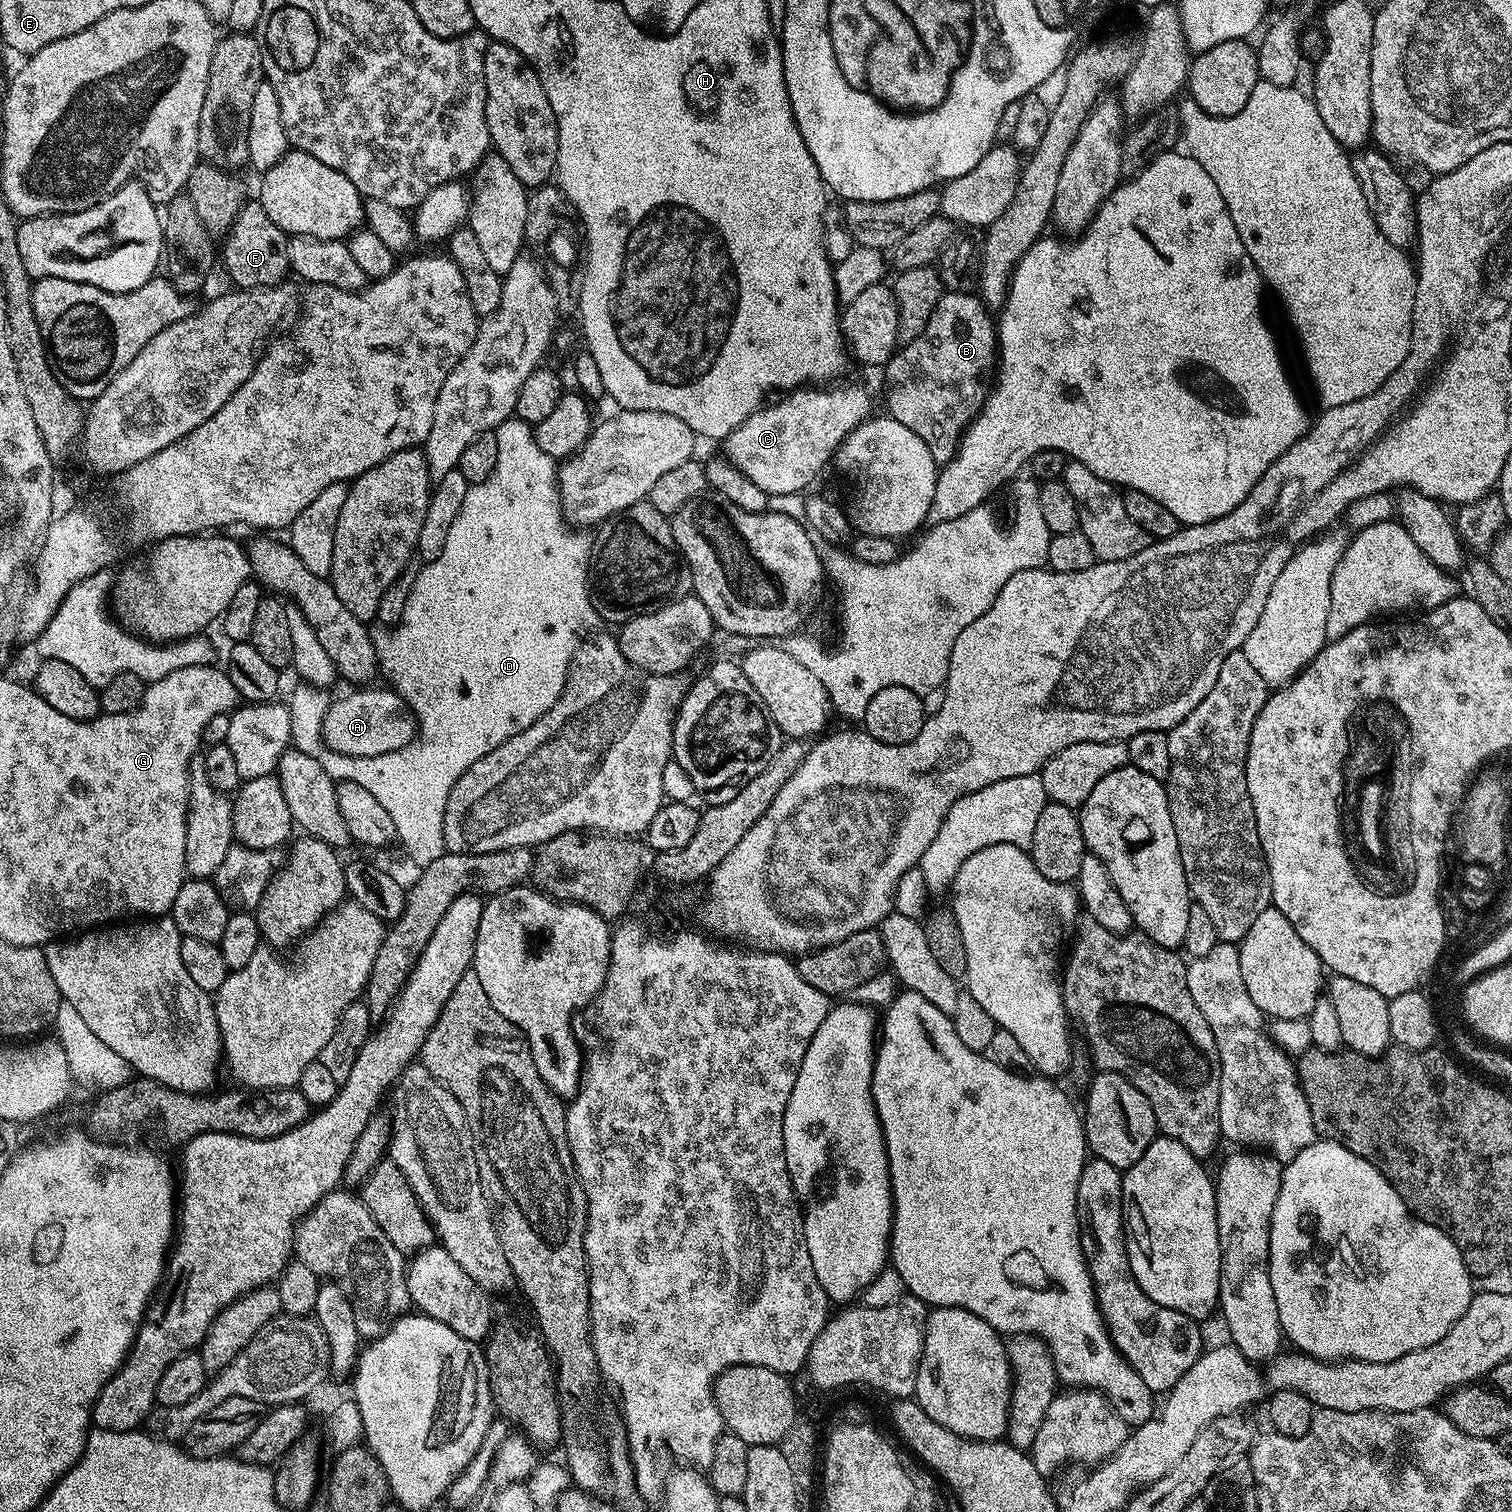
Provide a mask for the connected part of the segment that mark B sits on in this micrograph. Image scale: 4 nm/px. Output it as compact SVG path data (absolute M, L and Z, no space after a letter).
M968 290L945 291L926 330L883 365L887 415L914 430L938 466L948 464L956 459L961 436L988 397L997 367L998 324L988 305Z

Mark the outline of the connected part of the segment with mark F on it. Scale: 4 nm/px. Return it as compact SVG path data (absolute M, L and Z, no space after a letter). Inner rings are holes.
M249 199L238 210L238 218L234 218L232 229L223 237L222 262L233 280L235 287L240 290L254 288L272 288L276 284L285 283L289 275L288 242L289 235L278 226L274 226L270 214L266 214L266 206L260 204L259 199Z

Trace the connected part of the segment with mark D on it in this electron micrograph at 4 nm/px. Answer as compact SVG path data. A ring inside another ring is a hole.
M509 418L495 428L496 441L498 442L498 466L494 466L494 474L486 478L486 482L471 485L466 494L466 502L462 502L462 510L450 526L450 534L446 538L446 546L442 554L438 554L436 560L429 560L423 565L424 569L414 576L414 583L408 602L404 607L404 613L400 615L396 628L393 632L386 629L375 629L374 639L376 641L376 659L379 671L382 676L389 680L387 682L395 692L404 699L410 706L410 710L416 716L416 727L418 738L413 740L407 748L394 750L393 753L379 754L378 757L364 757L364 768L344 768L344 782L357 784L363 789L374 794L378 803L390 818L394 818L396 827L396 840L404 843L410 859L416 866L423 866L442 858L445 854L444 846L444 815L446 814L446 798L450 798L450 790L454 790L454 782L474 766L490 750L498 750L502 742L514 738L526 726L534 726L542 714L558 702L562 690L566 686L568 671L572 665L572 659L580 649L582 638L587 637L595 624L598 624L596 608L592 604L590 591L590 565L592 562L592 540L587 531L577 530L564 515L560 506L560 490L558 487L558 464L551 456L542 454L542 450L536 441L536 433L533 425L524 420Z

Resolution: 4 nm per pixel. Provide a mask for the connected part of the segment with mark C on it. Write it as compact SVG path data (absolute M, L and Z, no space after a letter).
M856 384L849 388L832 387L836 386L805 386L789 391L785 395L788 397L777 404L769 403L757 408L754 414L750 414L750 418L746 418L746 422L742 422L742 426L734 429L728 439L723 441L723 455L734 466L738 466L738 470L742 470L742 474L746 474L754 486L768 493L769 497L792 496L800 491L803 493L803 488L830 464L842 441L874 412L872 396L866 389Z

